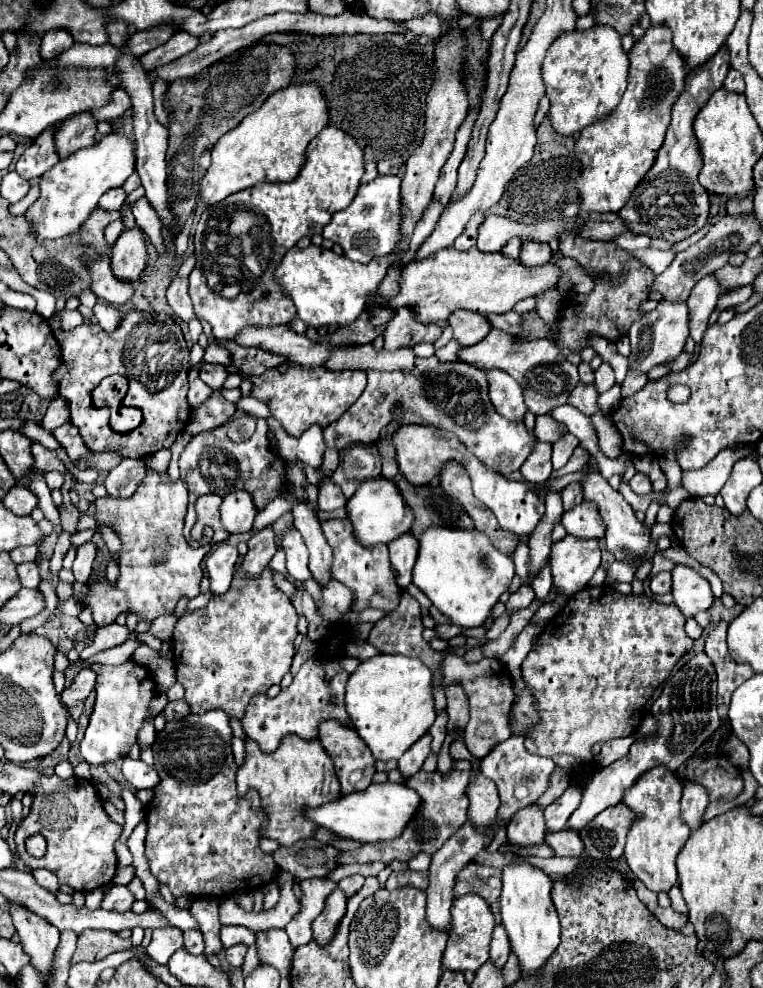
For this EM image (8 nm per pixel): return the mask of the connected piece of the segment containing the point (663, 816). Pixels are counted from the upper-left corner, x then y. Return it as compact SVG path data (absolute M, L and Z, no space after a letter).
M656 766L644 772L634 786L626 788L622 798L622 802L636 814L624 846L624 858L632 874L654 892L668 892L678 882L674 860L690 834L690 828L680 818L680 794L682 784L678 776L666 766Z

